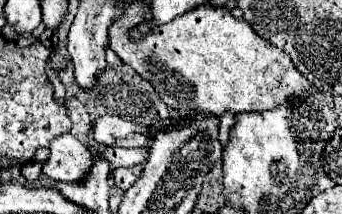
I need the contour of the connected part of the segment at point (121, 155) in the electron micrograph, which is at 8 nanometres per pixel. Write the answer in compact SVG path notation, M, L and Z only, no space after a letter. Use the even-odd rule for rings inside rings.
M108 147L103 152L103 158L109 162L110 178L113 171L119 167L131 167L143 164L149 155L149 149L126 149L121 147Z

